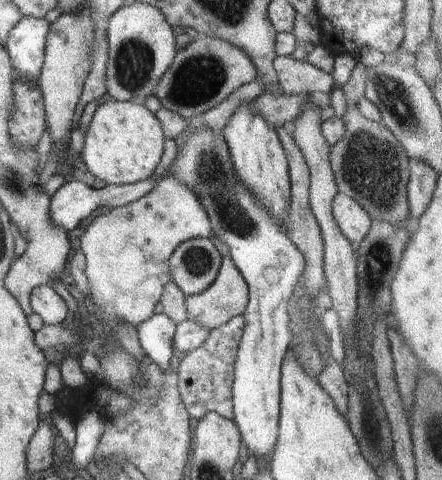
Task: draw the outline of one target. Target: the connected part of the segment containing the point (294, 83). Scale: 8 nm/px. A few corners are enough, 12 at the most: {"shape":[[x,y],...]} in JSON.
{"shape":[[290,56],[274,59],[280,91],[332,93],[332,75]]}

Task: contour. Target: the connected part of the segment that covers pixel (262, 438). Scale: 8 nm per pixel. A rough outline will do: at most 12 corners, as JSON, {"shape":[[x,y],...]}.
{"shape":[[212,128],[160,179],[192,188],[246,281],[234,422],[248,456],[278,440],[288,300],[306,262],[236,180]]}

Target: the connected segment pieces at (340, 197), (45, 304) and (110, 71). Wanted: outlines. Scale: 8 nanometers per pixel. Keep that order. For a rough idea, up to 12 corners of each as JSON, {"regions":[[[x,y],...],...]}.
{"regions":[[[340,192],[331,207],[342,234],[360,244],[373,220],[356,200]],[[50,285],[30,294],[33,312],[46,326],[63,323],[66,302]],[[138,1],[108,24],[106,88],[149,97],[177,55],[172,26]]]}

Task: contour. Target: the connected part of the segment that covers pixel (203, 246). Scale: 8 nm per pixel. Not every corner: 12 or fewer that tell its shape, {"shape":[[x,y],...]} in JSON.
{"shape":[[209,238],[181,242],[169,258],[186,296],[212,284],[223,256]]}

